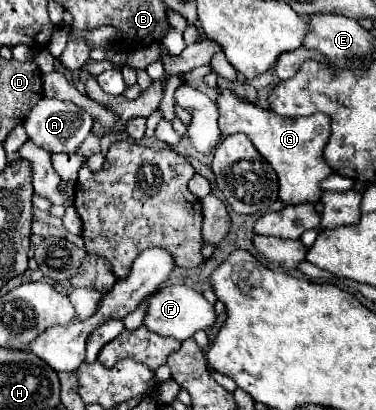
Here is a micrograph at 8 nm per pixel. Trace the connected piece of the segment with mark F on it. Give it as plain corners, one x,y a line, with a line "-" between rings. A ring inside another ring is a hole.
164,286
150,296
150,308
144,324
160,336
170,336
178,342
184,342
186,338
192,338
198,330
212,328
216,324
216,312
214,306
196,290
190,290
186,286

